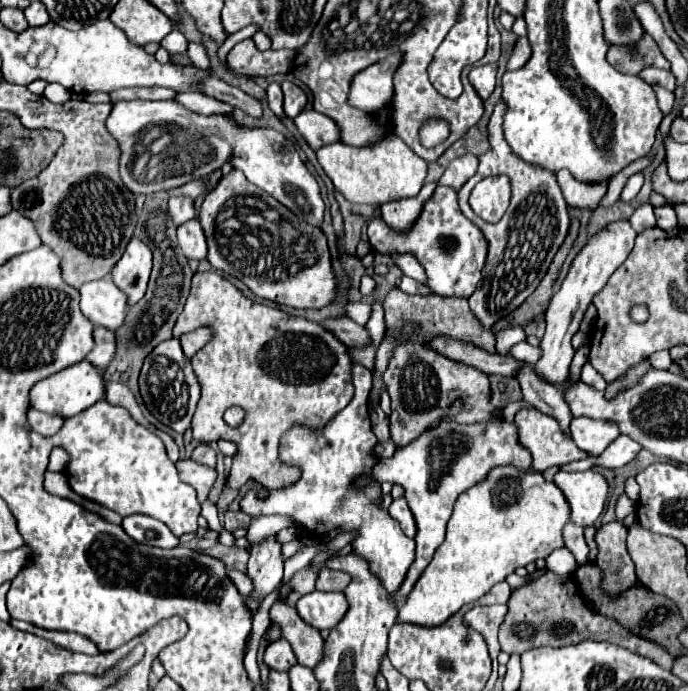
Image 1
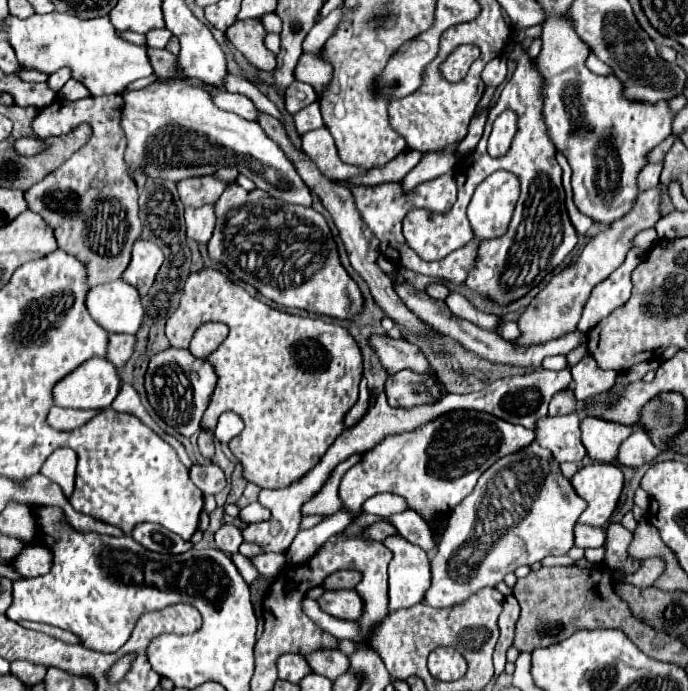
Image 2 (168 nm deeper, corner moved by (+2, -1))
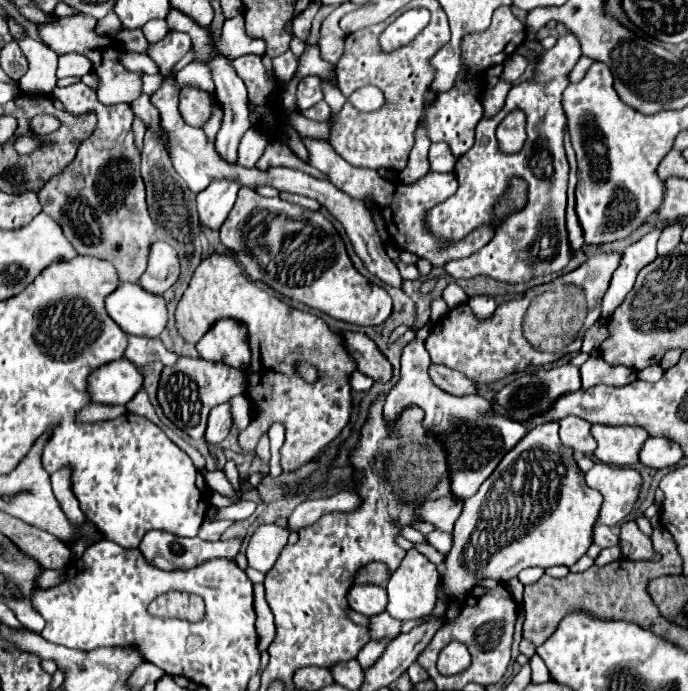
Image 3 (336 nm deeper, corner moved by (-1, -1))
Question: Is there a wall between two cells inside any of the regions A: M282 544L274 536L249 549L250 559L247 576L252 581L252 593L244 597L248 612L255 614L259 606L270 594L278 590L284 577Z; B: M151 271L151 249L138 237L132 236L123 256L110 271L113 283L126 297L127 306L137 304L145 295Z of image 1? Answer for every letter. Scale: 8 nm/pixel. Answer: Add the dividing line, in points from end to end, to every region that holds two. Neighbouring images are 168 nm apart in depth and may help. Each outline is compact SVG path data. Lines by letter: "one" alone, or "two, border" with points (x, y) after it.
A: one
B: one

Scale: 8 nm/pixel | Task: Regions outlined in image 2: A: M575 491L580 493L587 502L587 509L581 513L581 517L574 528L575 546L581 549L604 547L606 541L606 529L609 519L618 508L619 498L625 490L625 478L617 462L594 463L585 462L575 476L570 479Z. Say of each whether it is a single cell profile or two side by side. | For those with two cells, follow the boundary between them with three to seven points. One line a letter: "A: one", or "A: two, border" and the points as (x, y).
A: two, border (578, 523), (582, 522), (604, 528)

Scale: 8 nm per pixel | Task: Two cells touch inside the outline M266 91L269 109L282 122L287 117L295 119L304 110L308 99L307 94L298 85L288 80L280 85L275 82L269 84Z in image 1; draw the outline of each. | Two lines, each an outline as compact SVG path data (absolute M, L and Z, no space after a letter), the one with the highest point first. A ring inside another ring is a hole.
M283 81L280 84L284 95L283 108L289 119L293 120L301 111L304 110L307 103L307 94L295 83Z
M278 83L269 84L268 89L266 89L266 99L268 102L268 107L273 111L275 117L282 121L287 119L283 108L284 95L281 90L281 86Z

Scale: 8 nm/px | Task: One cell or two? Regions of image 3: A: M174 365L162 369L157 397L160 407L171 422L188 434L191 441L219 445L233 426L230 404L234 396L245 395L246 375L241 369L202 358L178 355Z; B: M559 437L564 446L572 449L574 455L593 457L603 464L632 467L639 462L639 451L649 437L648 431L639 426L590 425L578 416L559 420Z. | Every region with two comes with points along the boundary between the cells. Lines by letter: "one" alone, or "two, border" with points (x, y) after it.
A: two, border (227, 402), (220, 402), (209, 411), (203, 434), (204, 441)
B: two, border (591, 425), (590, 433), (596, 444), (592, 453), (593, 456)

